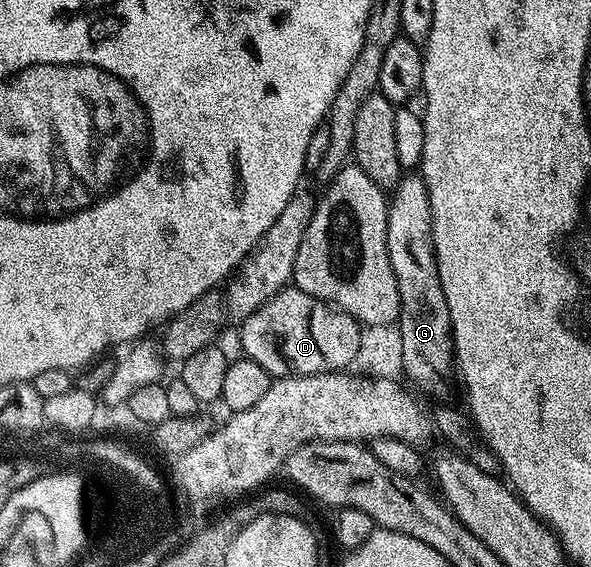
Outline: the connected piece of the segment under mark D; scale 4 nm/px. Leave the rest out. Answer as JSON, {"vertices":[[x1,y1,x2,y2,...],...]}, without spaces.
{"vertices":[[295,287,284,288,274,295,246,318,239,329,243,356,258,363,273,379,339,373,360,356,360,322]]}

